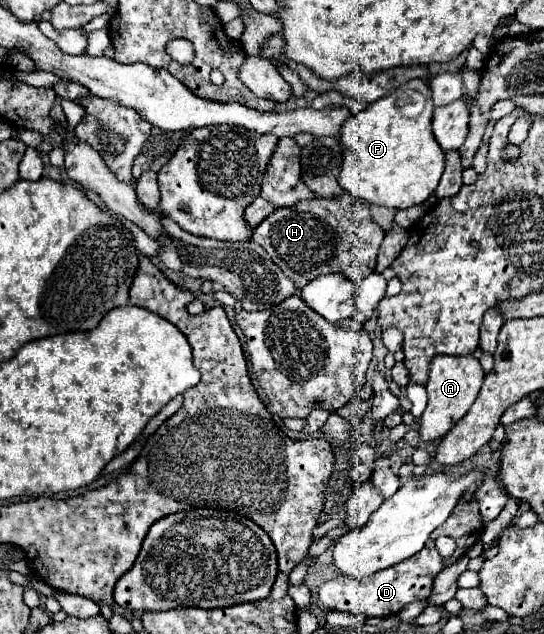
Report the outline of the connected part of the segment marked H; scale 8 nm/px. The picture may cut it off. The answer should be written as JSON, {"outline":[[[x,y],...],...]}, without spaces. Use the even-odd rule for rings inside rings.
{"outline":[[[343,192],[339,198],[301,200],[293,208],[277,208],[255,230],[253,242],[263,246],[269,258],[289,276],[297,288],[321,274],[341,272],[359,284],[375,270],[375,258],[385,232],[373,222],[369,204]]]}

